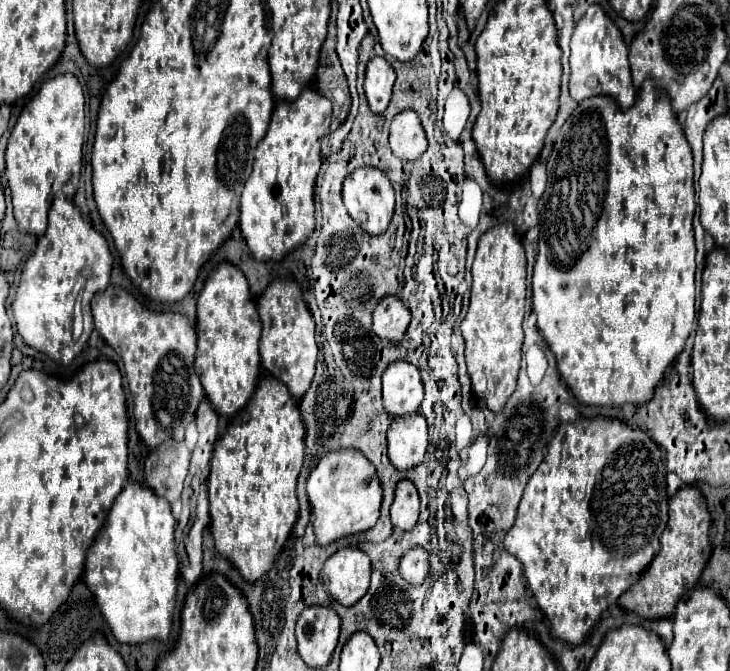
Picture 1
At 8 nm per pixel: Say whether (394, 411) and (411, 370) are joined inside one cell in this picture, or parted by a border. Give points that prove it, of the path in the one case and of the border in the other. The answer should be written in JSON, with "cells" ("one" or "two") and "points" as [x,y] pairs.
{"cells":"one","points":[[394,386]]}

